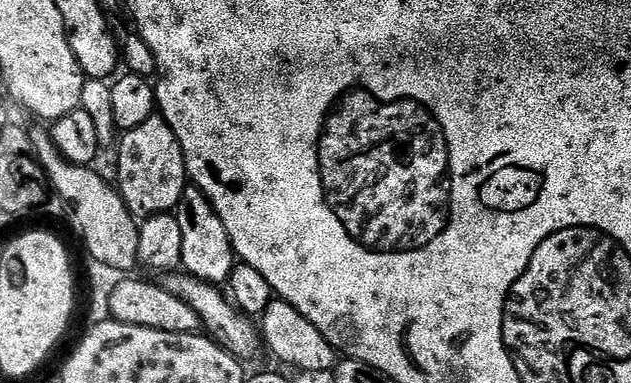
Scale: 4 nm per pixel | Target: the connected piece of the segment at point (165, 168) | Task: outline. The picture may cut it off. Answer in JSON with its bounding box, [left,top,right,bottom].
[115,115,190,219]

